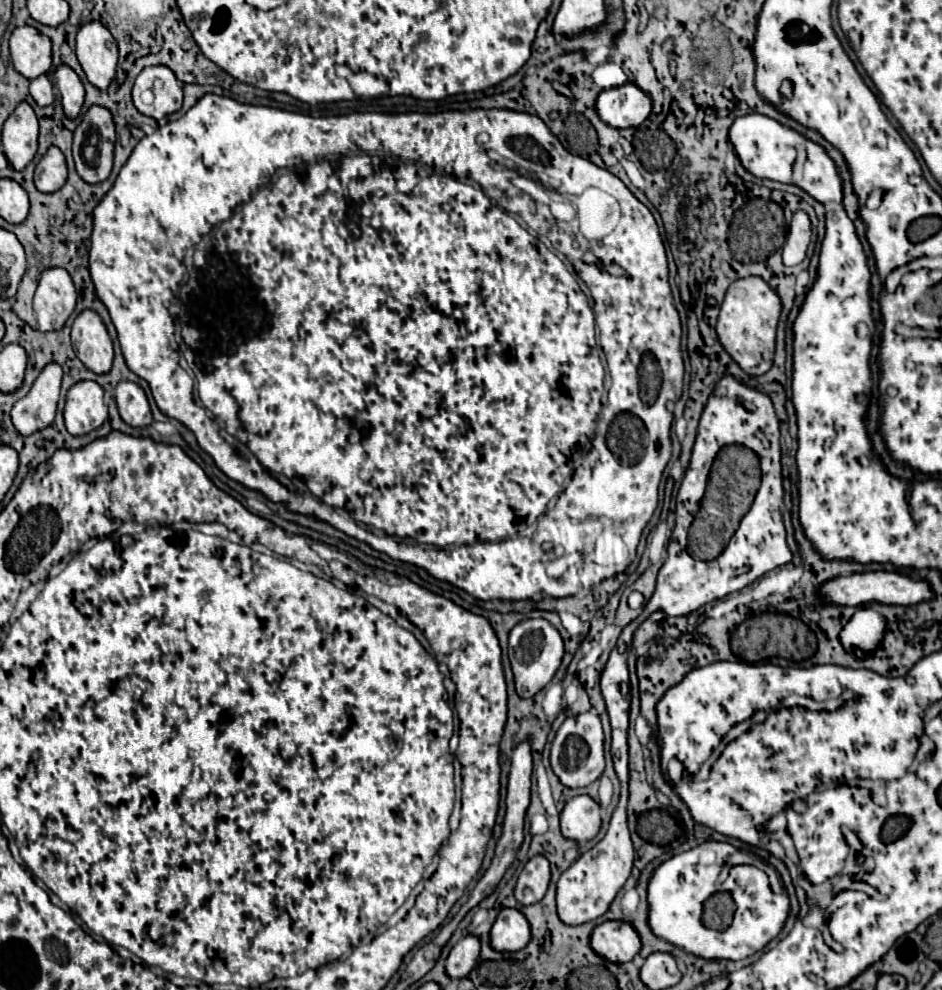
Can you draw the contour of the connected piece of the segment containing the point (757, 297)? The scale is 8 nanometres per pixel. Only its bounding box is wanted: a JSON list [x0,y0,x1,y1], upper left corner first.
[717,275,781,375]

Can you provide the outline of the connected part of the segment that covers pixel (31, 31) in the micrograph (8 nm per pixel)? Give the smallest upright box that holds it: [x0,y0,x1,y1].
[11,27,51,79]

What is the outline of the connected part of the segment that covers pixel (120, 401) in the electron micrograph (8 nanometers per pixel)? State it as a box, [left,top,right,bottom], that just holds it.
[115,381,153,427]

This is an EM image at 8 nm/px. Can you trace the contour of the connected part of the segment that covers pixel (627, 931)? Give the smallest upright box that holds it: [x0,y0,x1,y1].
[591,921,641,963]

